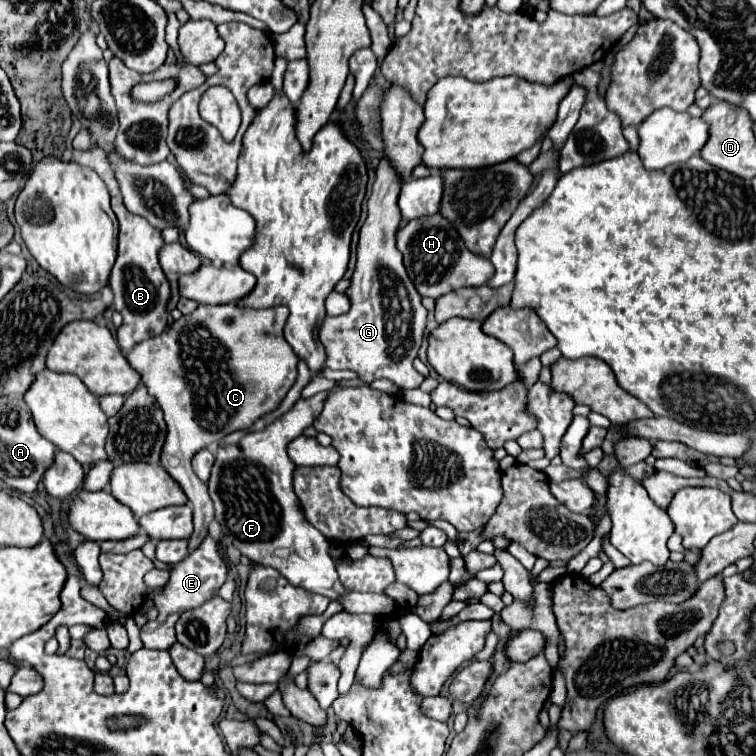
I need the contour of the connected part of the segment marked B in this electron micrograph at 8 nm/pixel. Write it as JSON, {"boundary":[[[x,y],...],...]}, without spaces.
{"boundary":[[[103,178],[109,194],[111,194],[111,208],[119,220],[119,250],[117,262],[109,276],[109,286],[113,288],[115,300],[113,308],[123,316],[123,326],[117,330],[117,342],[123,352],[129,352],[135,344],[159,336],[167,328],[167,300],[169,300],[169,282],[159,266],[157,252],[163,246],[161,232],[153,228],[145,218],[135,216],[125,210],[119,186],[115,178]]]}

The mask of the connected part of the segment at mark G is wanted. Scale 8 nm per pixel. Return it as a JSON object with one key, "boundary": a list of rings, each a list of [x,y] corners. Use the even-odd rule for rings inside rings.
{"boundary":[[[379,162],[377,166],[377,176],[373,182],[373,192],[367,202],[369,214],[365,224],[361,226],[359,232],[359,246],[357,246],[357,266],[351,276],[351,288],[347,290],[347,296],[351,298],[351,308],[343,316],[335,318],[325,318],[319,330],[319,340],[325,346],[327,352],[327,368],[331,370],[353,370],[357,376],[365,382],[371,384],[377,378],[387,378],[395,382],[399,388],[419,388],[421,382],[425,380],[415,368],[413,360],[417,356],[417,350],[421,346],[425,322],[427,322],[427,310],[421,304],[421,296],[415,290],[413,282],[409,280],[405,266],[403,266],[403,256],[399,254],[395,246],[395,234],[399,230],[401,214],[397,206],[397,198],[401,192],[401,180],[395,174],[395,170],[387,162]]]}

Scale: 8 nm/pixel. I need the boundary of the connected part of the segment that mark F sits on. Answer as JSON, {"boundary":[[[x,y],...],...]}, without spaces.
{"boundary":[[[319,392],[311,398],[299,398],[287,414],[271,422],[265,430],[247,434],[233,446],[221,446],[207,486],[215,504],[215,520],[243,556],[255,564],[277,568],[293,586],[341,600],[349,590],[339,582],[327,538],[303,518],[303,510],[293,492],[295,464],[287,456],[287,444],[313,424],[323,410],[327,394]]]}

